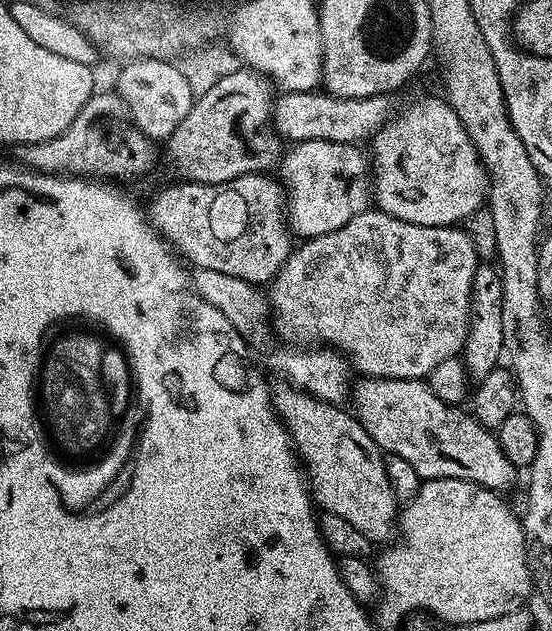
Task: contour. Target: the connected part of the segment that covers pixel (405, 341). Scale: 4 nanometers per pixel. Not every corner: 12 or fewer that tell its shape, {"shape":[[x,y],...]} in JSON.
{"shape":[[371,207],[268,285],[283,342],[413,381],[463,352],[462,227]]}

